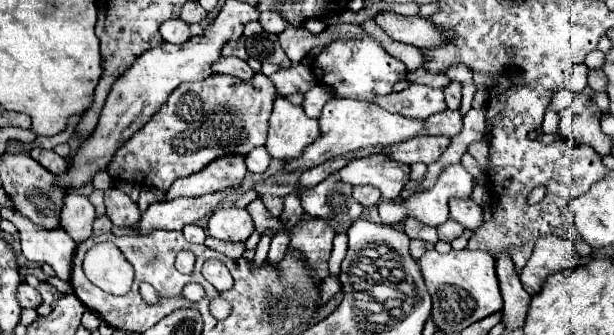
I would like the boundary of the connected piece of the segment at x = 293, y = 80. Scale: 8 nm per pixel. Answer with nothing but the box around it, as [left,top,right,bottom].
[270,63,316,95]

